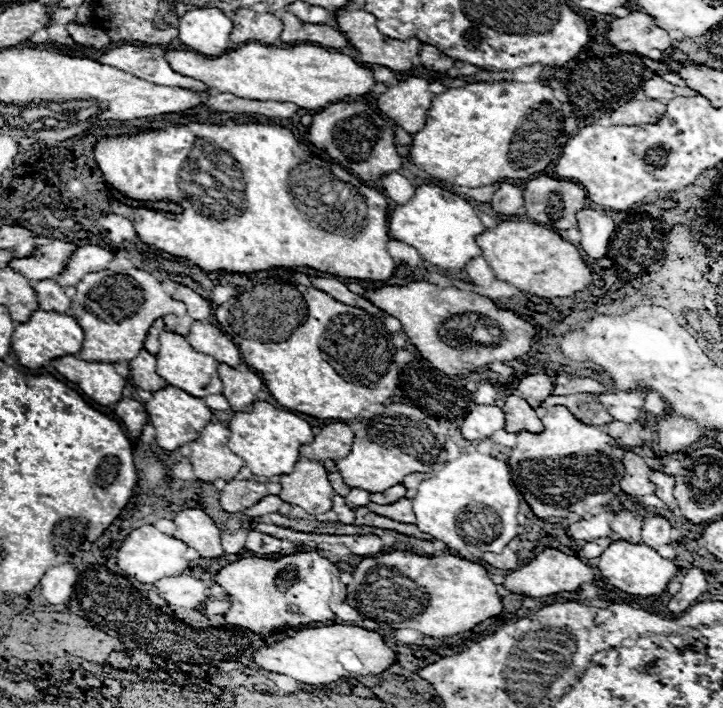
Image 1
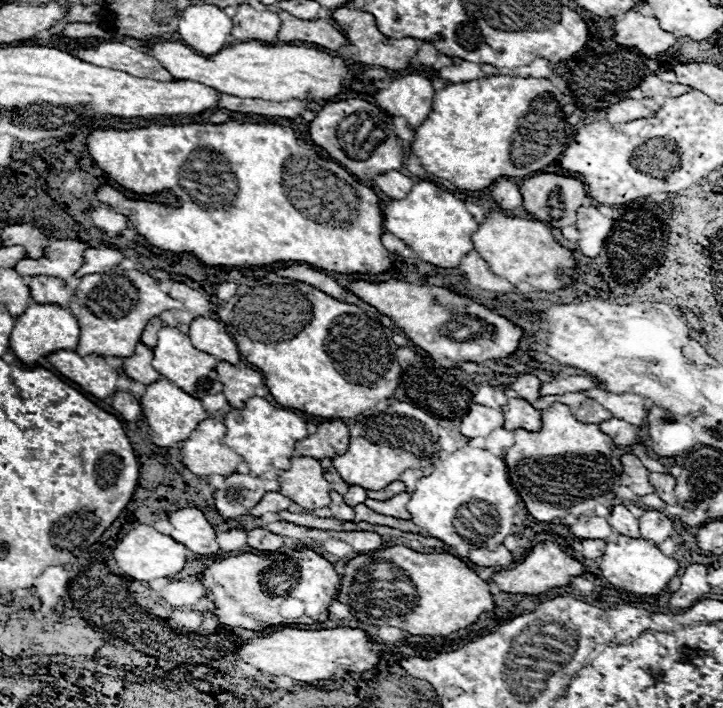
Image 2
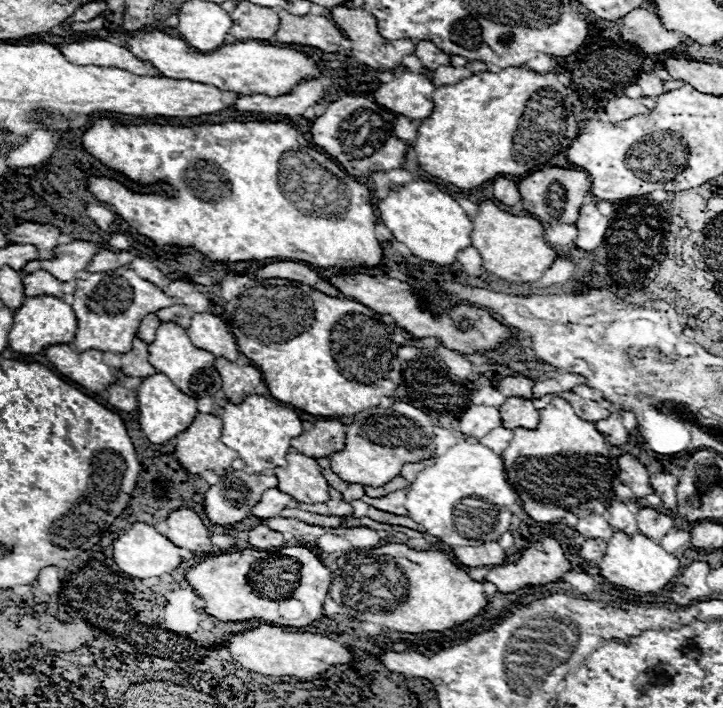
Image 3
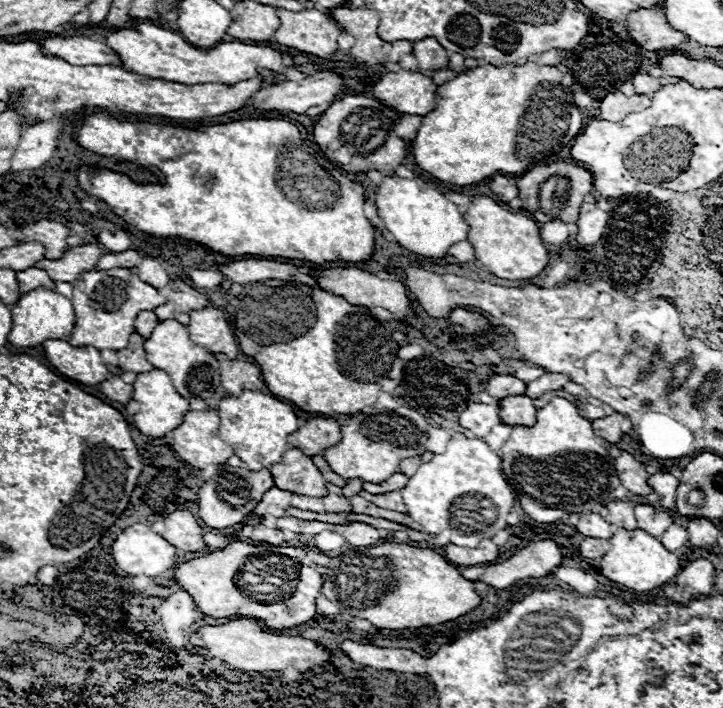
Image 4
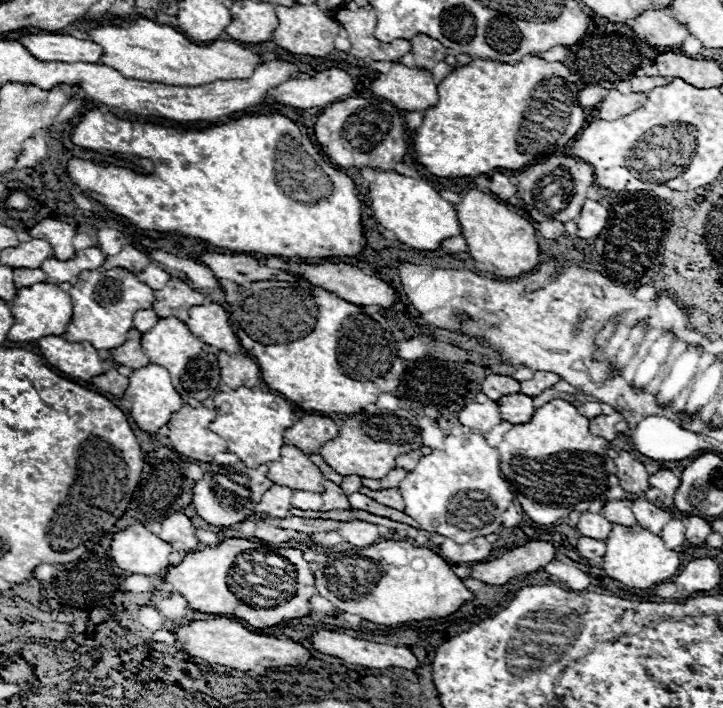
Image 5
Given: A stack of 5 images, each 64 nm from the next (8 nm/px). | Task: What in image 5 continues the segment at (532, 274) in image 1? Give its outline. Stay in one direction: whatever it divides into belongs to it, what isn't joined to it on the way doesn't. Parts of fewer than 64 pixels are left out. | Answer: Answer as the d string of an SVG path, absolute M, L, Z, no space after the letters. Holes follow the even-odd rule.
M470 188L462 192L462 200L456 206L460 220L462 236L468 244L468 254L484 268L504 278L516 278L524 272L530 272L540 262L540 248L536 242L536 232L532 224L510 212L502 202L496 202L492 196Z

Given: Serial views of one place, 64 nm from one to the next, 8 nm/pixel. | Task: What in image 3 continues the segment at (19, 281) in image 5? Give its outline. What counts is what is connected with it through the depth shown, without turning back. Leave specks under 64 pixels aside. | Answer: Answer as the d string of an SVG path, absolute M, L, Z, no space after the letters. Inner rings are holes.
M36 270L32 274L24 274L24 294L26 296L38 296L38 294L48 294L48 296L56 296L62 298L62 282L56 280L54 276L50 276L48 272Z

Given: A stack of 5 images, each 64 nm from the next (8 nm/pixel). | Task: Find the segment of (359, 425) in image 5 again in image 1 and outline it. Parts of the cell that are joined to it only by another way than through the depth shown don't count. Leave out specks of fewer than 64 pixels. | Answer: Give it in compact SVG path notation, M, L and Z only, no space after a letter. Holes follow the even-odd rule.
M360 432L360 436L354 436L350 454L336 460L336 466L344 476L344 482L348 482L352 488L364 488L366 492L384 492L394 484L402 484L402 478L410 472L428 472L428 464L420 464L416 456L408 456L408 452L400 452L400 448L384 448L384 444L368 440L364 432Z

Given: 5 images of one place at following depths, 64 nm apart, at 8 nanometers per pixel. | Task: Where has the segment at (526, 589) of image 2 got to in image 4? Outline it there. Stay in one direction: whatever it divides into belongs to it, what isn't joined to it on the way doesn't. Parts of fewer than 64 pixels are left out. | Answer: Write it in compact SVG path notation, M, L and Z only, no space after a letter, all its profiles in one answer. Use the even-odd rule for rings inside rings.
M538 540L530 546L516 550L510 558L484 566L482 582L494 588L508 588L524 578L538 578L552 574L552 568L562 564L558 546L552 540Z

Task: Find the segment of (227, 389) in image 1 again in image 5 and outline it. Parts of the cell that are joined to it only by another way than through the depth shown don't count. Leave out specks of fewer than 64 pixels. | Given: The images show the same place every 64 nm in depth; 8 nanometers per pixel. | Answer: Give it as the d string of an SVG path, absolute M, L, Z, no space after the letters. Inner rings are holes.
M226 352L218 354L218 366L222 382L228 388L248 386L248 388L264 388L264 382L260 378L260 368L252 358L246 356L228 356Z

